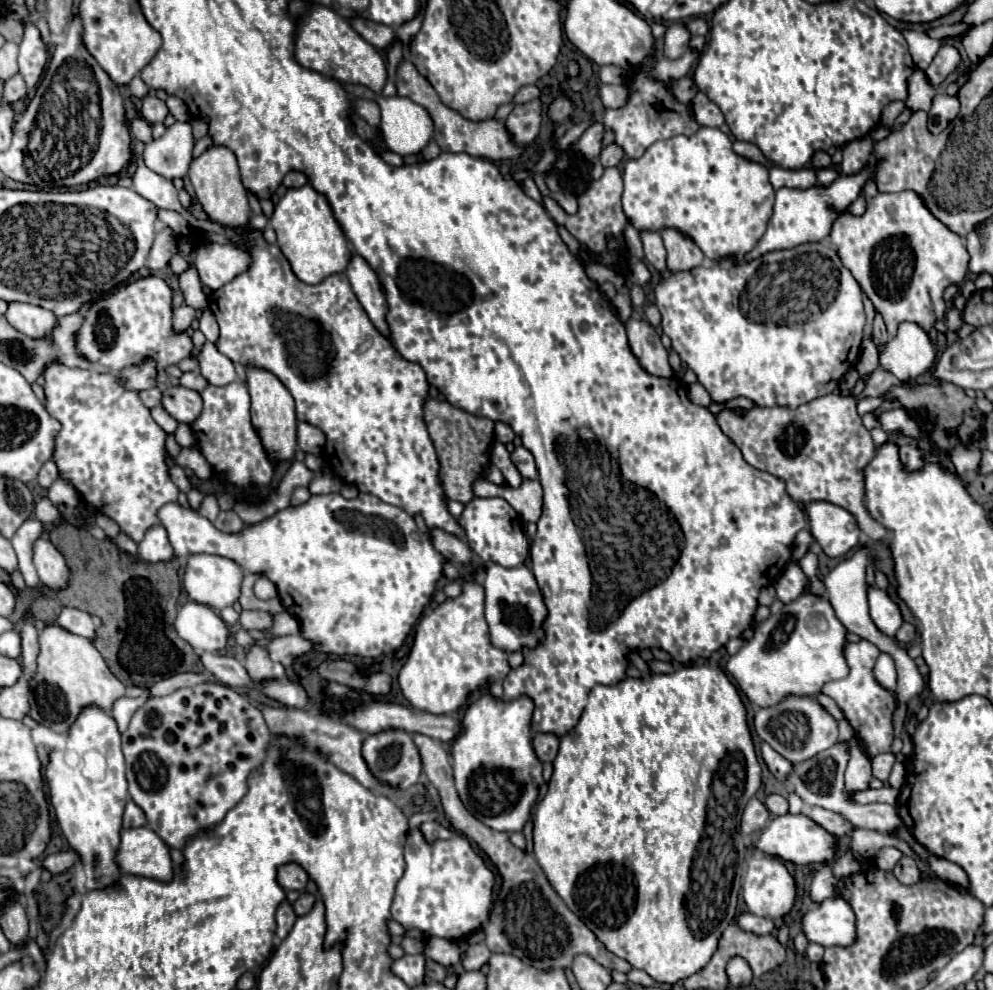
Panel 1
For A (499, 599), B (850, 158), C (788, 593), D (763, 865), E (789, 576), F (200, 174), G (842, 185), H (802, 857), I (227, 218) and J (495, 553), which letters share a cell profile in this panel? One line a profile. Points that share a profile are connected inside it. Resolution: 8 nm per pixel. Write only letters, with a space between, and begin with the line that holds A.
A
B
C E
D
F I
G
H
J

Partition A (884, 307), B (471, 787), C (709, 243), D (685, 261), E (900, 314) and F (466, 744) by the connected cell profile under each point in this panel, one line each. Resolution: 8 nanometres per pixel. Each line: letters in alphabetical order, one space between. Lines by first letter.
A E
B F
C
D

